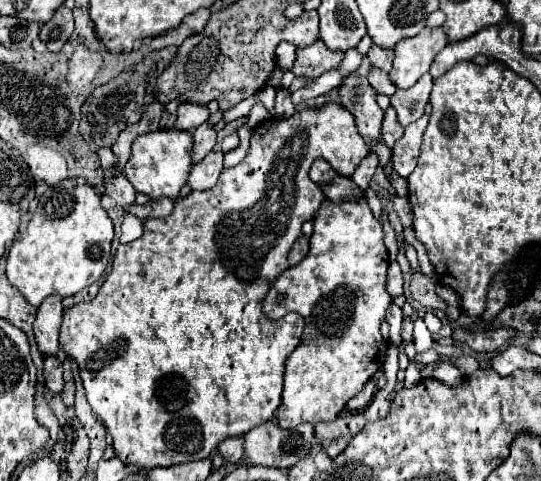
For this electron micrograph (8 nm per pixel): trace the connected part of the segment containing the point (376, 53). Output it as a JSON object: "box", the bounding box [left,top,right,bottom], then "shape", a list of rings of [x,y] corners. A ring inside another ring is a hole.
{"box":[368,45,394,71],"shape":[[[372,45],[368,51],[368,59],[374,67],[382,69],[382,71],[390,71],[392,69],[392,59],[394,59],[394,51],[392,49],[382,49],[378,45]]]}

